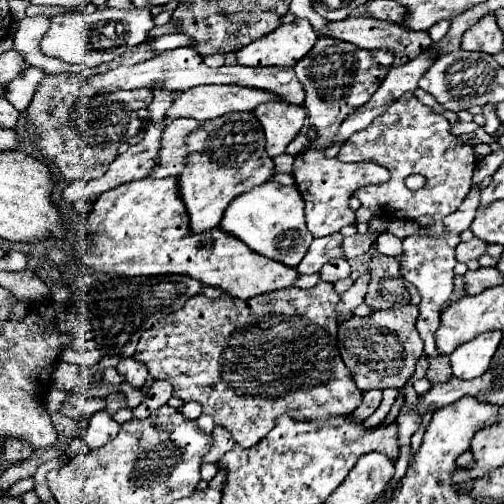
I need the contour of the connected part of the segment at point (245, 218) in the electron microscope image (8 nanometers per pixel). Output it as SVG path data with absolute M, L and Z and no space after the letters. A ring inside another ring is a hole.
M267 181L235 197L235 201L229 203L219 227L243 241L255 253L281 261L289 267L299 265L299 259L303 259L313 239L313 235L305 227L305 203L297 187L285 187L277 181Z

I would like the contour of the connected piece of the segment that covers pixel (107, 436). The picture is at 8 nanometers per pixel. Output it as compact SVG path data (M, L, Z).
M97 411L85 421L87 421L85 427L80 427L80 436L87 445L87 449L103 447L107 441L115 439L115 435L119 433L119 423L115 423L113 417L105 411Z

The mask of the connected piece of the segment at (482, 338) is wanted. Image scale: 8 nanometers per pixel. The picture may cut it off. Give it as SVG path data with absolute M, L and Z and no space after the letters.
M487 331L469 343L459 345L451 355L451 369L457 379L475 379L487 371L503 331Z

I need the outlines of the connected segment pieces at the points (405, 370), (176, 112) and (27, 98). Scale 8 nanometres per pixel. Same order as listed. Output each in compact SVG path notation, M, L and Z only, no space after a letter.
M403 305L387 311L373 311L367 317L351 317L339 325L339 351L341 359L351 371L351 375L361 375L365 379L355 379L361 391L369 389L401 389L405 381L415 371L415 361L423 353L423 339L415 329L415 319L419 315L417 305Z
M199 85L199 87L191 87L187 91L181 93L181 97L169 107L167 111L167 123L171 119L177 117L193 117L197 121L207 121L207 119L215 119L221 117L225 113L231 111L255 111L257 105L267 103L267 101L279 101L281 97L277 97L271 91L259 91L255 87L241 87L241 85Z
M27 67L25 71L19 73L19 77L15 77L5 91L5 99L9 99L13 103L13 107L17 107L19 111L25 111L35 95L35 89L39 87L39 83L43 81L47 73L39 67Z

